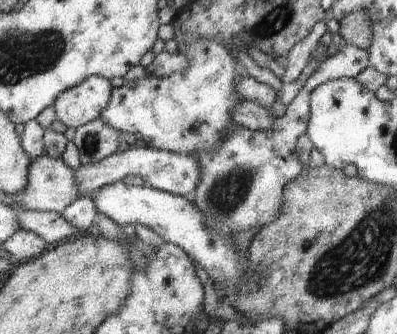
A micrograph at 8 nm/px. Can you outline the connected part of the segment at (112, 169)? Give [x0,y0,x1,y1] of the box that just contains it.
[73,146,202,197]

